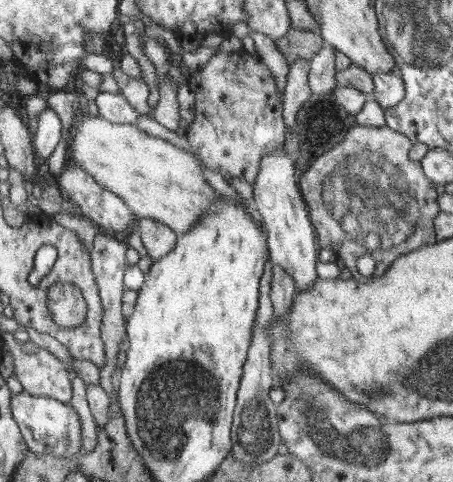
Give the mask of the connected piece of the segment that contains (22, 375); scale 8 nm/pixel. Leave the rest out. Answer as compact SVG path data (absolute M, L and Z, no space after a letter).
M3 332L2 338L5 338L4 353L10 352L14 361L13 376L20 381L24 391L31 395L41 397L50 397L54 400L69 403L73 398L72 379L69 377L69 370L64 366L64 363L53 355L49 350L46 350L32 341L21 343L14 339L13 332Z

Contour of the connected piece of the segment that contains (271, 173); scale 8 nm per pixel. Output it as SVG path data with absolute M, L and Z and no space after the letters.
M287 148L280 149L262 158L258 178L253 184L255 207L262 215L263 228L268 236L269 254L272 264L280 266L297 285L297 292L304 292L316 284L316 262L318 248L314 242L314 228L308 218L308 209L300 194L296 178L294 178L294 160Z

